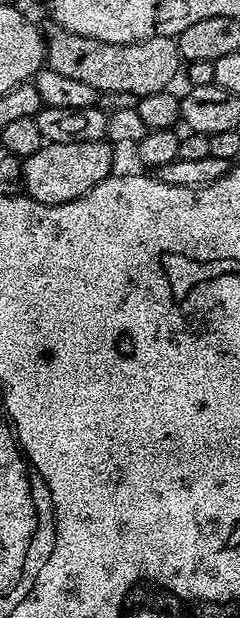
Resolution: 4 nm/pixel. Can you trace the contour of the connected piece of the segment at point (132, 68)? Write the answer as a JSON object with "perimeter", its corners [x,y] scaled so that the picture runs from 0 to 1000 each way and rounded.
{"perimeter":[[[225,36],[196,42],[175,50],[196,113],[346,131],[404,150],[471,147],[483,154],[579,157],[696,147],[721,139],[713,134],[729,131],[733,120],[746,115],[754,120],[758,97],[733,65],[713,57],[646,57],[571,70],[446,70],[292,53]]]}

